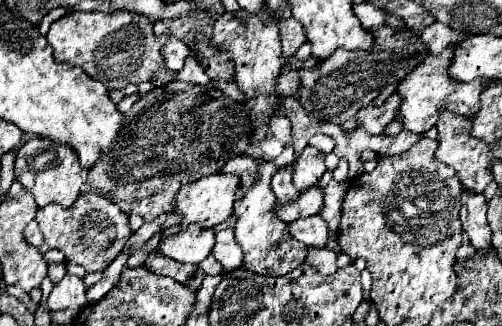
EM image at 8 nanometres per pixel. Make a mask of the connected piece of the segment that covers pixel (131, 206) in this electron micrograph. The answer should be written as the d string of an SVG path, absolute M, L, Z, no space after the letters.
M172 81L164 87L154 87L154 91L142 95L140 101L124 115L124 129L120 131L118 141L114 141L112 153L100 159L100 163L90 169L88 179L82 185L82 193L98 193L116 203L126 215L138 213L146 221L154 221L156 217L172 209L172 197L176 197L182 185L192 183L204 175L216 173L234 155L248 155L254 159L272 161L278 167L292 165L292 159L296 159L296 151L292 149L290 137L290 121L284 115L272 117L270 131L264 141L248 145L248 133L250 123L240 105L218 89L214 89L212 85L200 87L192 83Z

